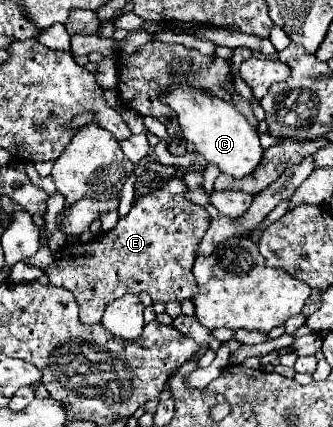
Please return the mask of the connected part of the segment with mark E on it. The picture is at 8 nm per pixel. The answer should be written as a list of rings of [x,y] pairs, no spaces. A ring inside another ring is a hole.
[[[172,177],[162,191],[140,197],[130,213],[112,231],[100,235],[100,239],[76,243],[56,253],[56,261],[46,269],[46,275],[52,285],[74,293],[82,323],[100,323],[104,307],[126,293],[146,291],[152,303],[184,301],[196,295],[198,287],[192,275],[194,251],[212,217],[204,207],[192,203],[186,191],[186,181]]]

